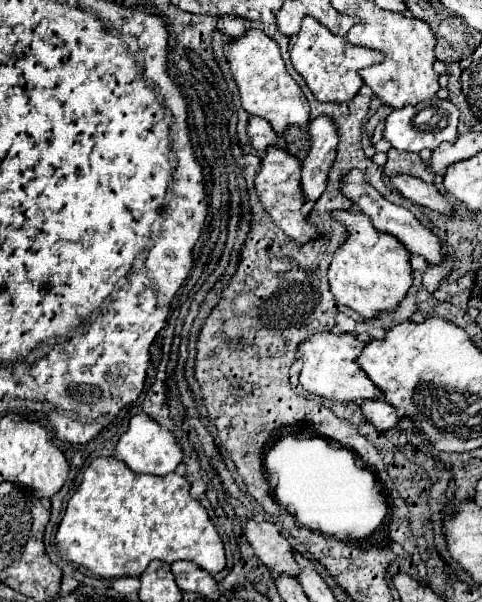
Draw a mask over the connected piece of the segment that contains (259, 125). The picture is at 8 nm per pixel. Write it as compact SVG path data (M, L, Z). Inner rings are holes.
M248 30L244 38L232 40L224 48L224 54L236 78L242 106L248 114L252 114L248 124L248 136L254 150L266 150L268 146L282 146L280 136L286 132L288 126L306 126L310 122L310 106L304 92L288 74L278 44L272 38L268 38L262 30ZM260 116L266 118L274 130Z

